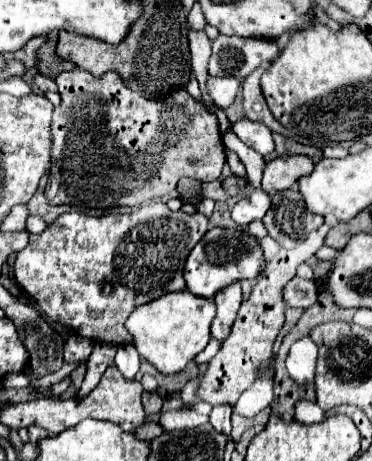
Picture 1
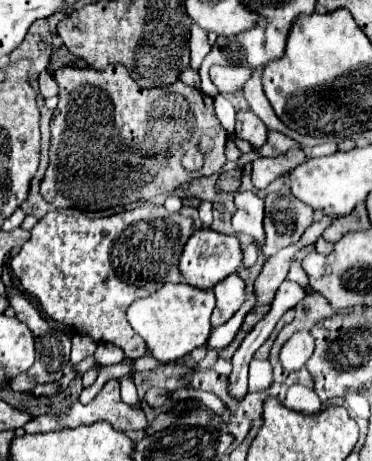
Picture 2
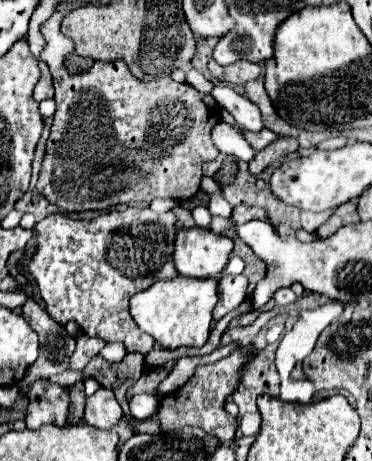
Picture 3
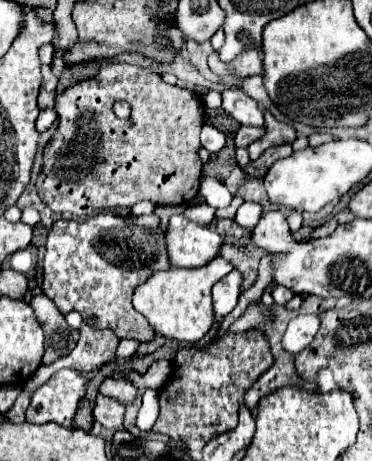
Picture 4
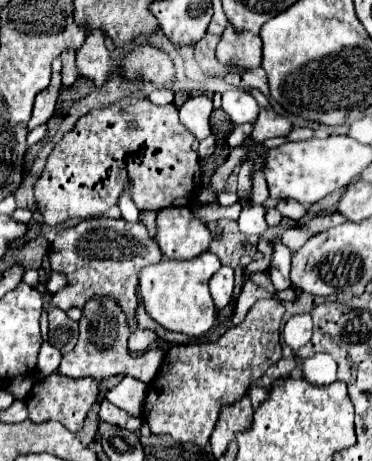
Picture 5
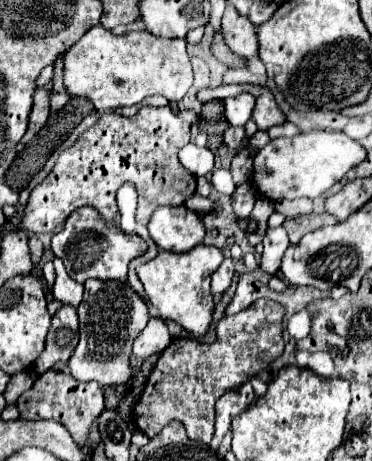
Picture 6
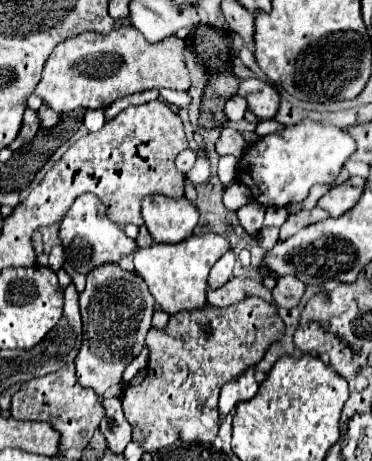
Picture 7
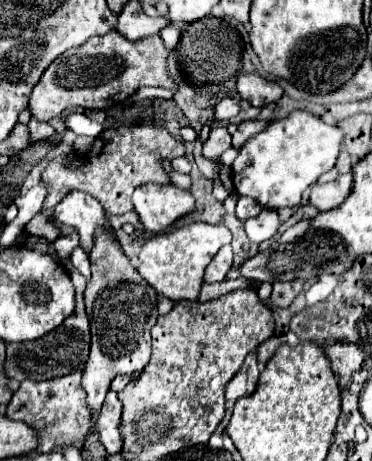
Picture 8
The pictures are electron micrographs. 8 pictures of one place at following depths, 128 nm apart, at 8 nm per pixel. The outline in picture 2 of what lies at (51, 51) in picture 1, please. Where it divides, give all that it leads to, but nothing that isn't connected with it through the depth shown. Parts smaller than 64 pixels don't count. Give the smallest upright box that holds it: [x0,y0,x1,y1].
[48,46,88,70]

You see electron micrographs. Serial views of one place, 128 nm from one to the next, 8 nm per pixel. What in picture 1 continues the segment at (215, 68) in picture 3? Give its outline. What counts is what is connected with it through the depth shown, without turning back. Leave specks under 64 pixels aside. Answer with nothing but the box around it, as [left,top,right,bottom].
[208,76,240,110]

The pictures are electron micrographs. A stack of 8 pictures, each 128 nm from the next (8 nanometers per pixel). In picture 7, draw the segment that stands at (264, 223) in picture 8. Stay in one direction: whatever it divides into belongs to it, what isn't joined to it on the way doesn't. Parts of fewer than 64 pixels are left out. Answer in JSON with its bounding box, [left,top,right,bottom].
[258,226,278,250]

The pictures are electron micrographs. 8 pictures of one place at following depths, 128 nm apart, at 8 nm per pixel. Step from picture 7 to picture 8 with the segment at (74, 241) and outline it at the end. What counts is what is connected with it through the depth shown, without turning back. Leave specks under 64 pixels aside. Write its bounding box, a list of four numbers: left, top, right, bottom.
[54,190,106,250]

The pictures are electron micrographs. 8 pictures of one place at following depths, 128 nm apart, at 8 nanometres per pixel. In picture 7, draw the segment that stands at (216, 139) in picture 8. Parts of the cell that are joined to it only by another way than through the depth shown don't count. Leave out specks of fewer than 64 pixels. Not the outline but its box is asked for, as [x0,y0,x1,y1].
[214,128,248,158]

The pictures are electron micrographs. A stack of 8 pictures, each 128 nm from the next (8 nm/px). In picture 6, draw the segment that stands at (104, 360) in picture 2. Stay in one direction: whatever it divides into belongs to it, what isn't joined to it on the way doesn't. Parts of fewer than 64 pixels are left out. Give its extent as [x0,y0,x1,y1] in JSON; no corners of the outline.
[134,316,172,360]

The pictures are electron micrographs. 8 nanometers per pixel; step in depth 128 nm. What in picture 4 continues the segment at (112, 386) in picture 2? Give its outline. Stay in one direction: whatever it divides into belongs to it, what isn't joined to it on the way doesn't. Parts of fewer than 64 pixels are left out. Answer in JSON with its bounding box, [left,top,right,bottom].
[94,394,126,430]

